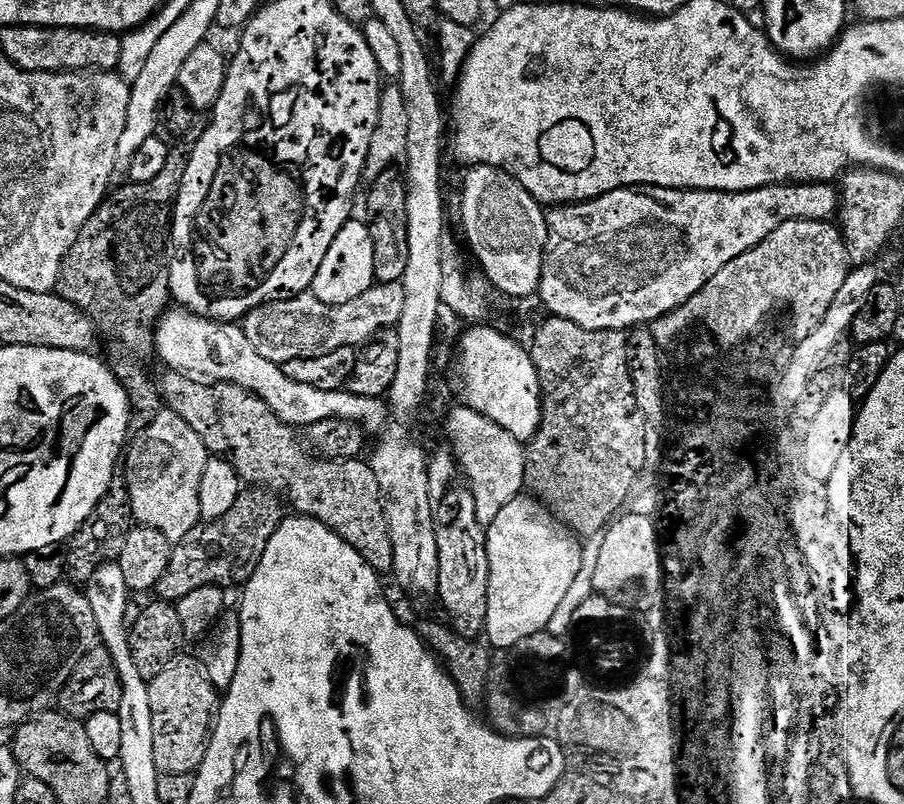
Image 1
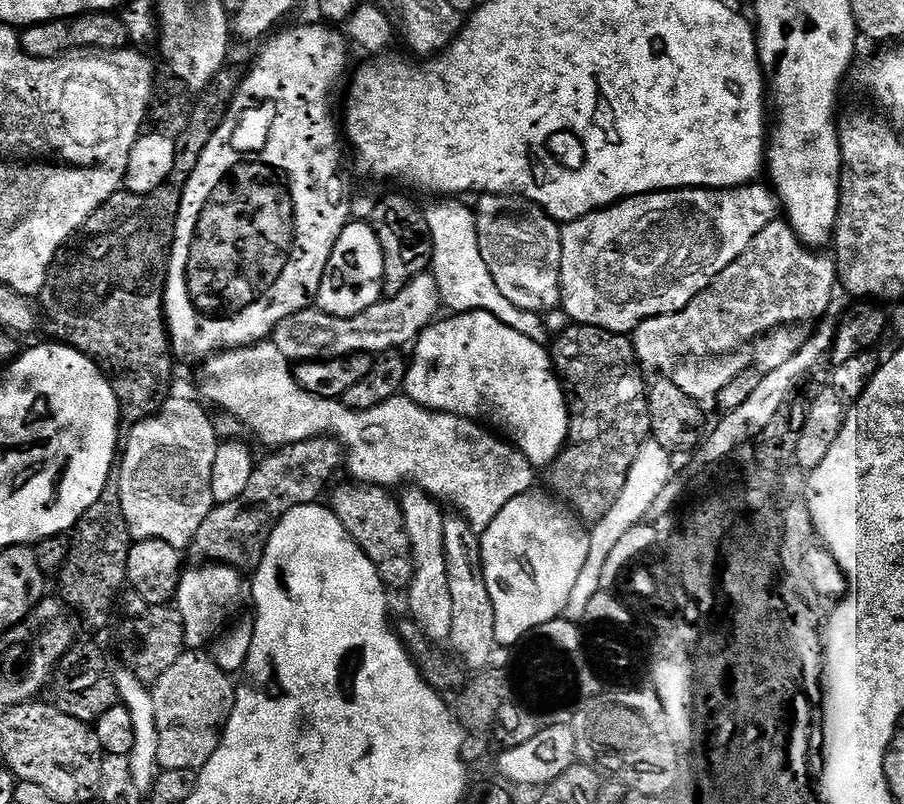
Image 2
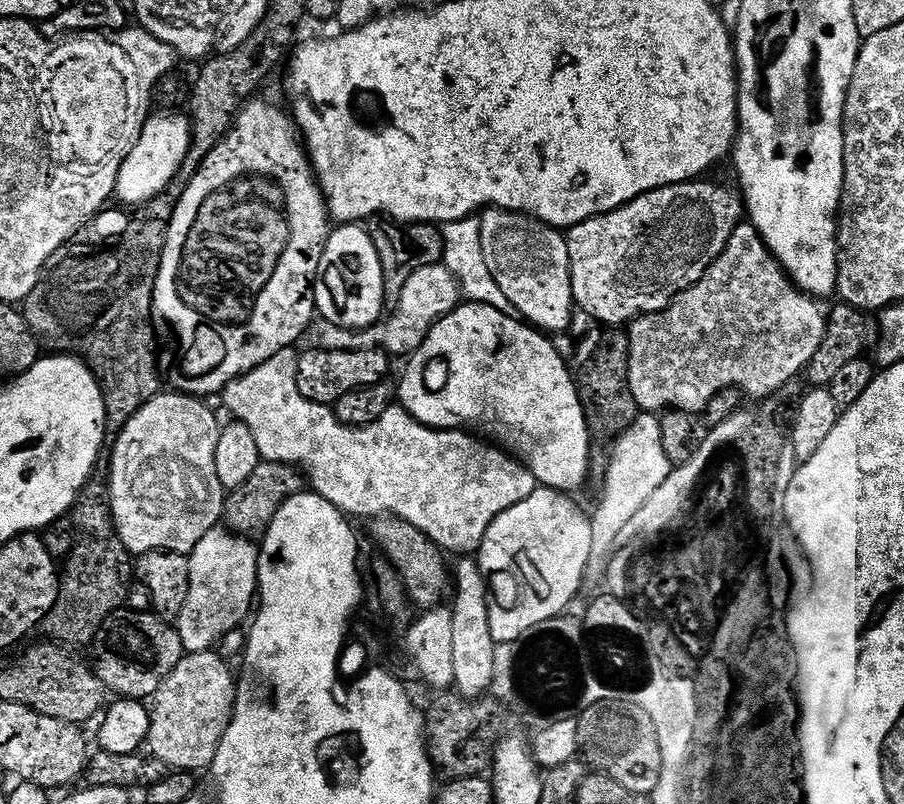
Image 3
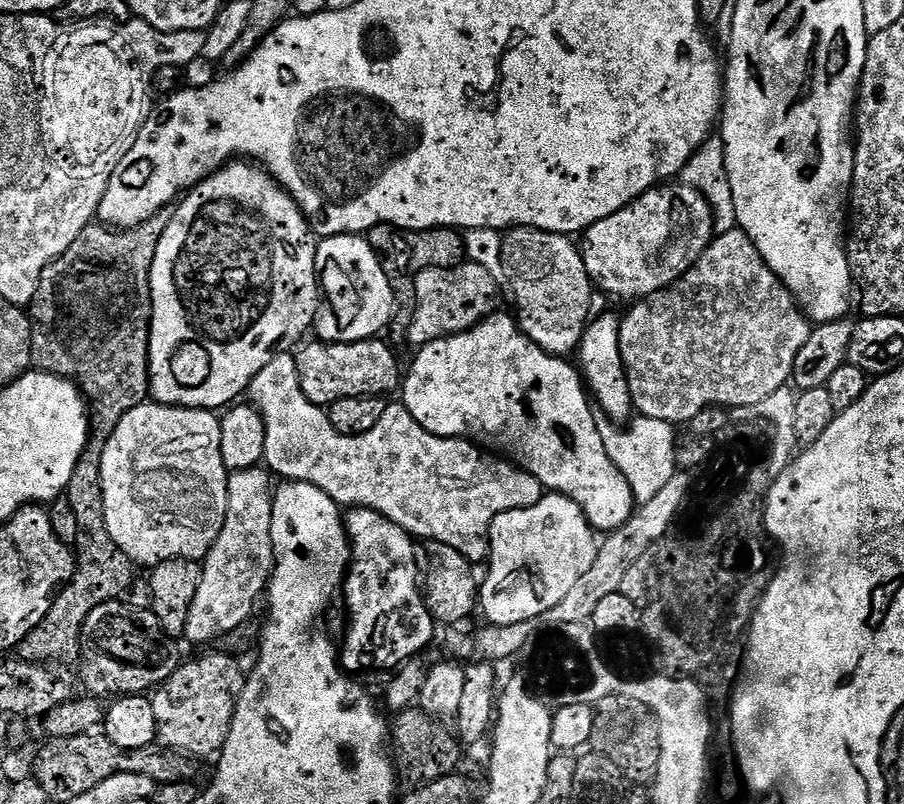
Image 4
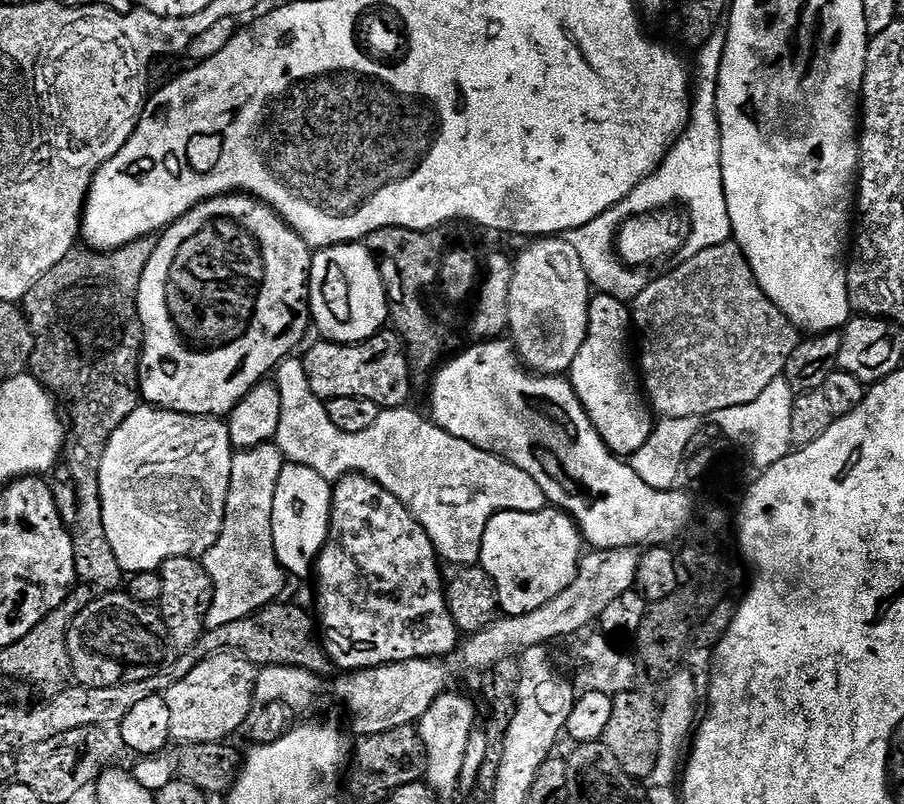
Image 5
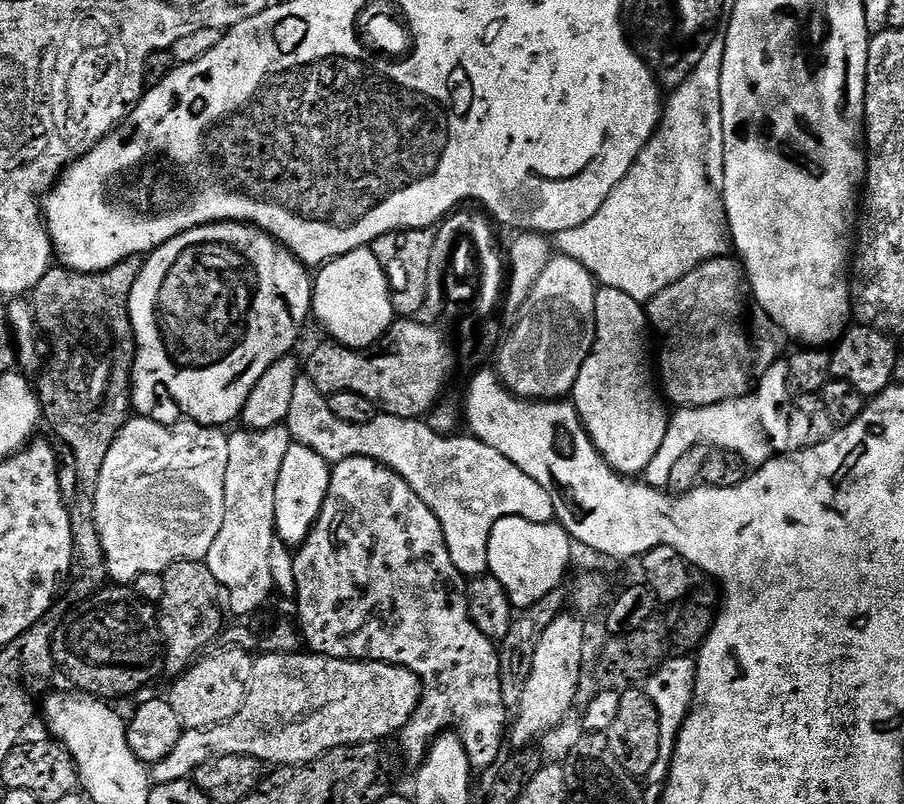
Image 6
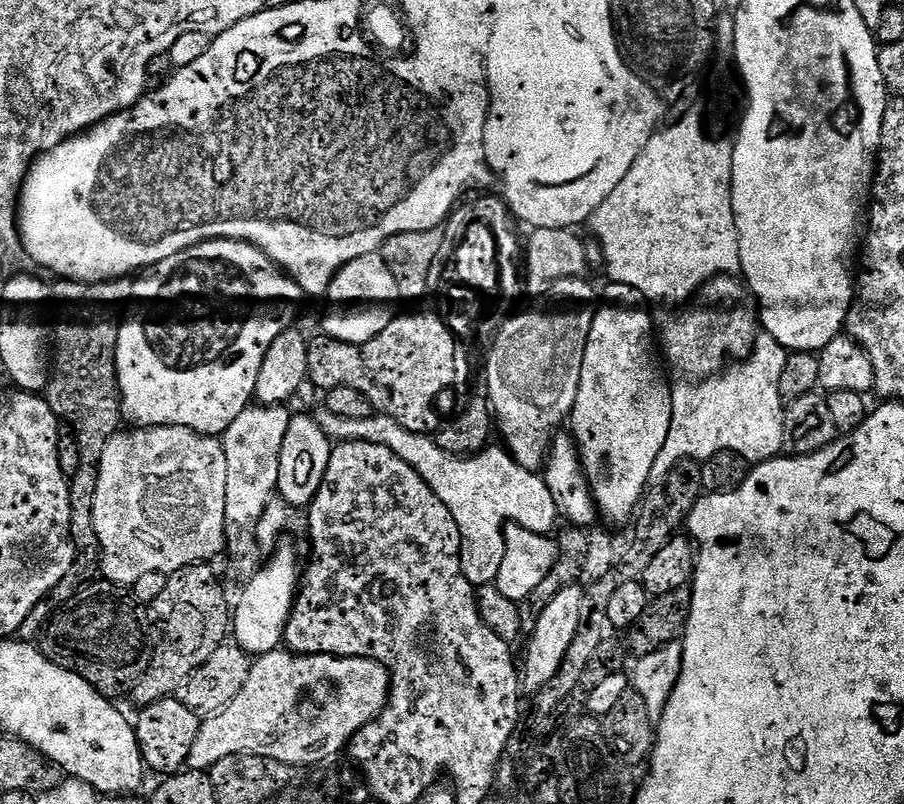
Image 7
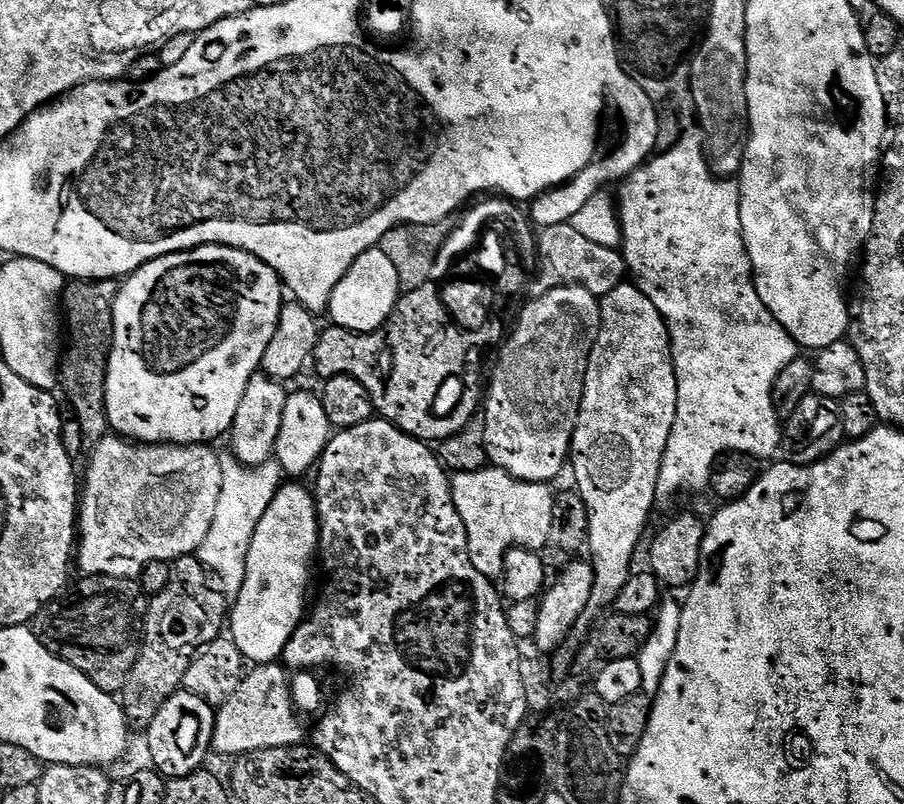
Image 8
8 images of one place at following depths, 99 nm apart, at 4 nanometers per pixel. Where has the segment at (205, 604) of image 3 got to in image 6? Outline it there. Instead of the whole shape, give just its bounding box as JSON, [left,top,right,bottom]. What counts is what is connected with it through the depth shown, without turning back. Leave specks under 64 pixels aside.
[206,426,294,616]

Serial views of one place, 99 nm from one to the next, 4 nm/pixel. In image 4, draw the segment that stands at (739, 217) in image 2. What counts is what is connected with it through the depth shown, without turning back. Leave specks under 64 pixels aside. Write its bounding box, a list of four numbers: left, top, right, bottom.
[582,182,714,302]

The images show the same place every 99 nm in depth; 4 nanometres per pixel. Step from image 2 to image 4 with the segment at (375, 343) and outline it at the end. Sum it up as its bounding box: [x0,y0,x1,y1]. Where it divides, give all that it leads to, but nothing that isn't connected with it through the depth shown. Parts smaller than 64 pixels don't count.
[408,262,494,346]

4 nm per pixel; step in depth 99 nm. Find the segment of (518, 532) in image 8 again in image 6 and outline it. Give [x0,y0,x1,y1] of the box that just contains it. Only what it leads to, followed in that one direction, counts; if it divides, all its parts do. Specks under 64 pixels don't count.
[286,374,556,578]

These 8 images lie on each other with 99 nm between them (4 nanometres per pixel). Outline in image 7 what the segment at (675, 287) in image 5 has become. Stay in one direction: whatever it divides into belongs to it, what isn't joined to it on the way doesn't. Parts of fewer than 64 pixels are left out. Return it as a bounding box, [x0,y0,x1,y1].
[662,275,762,377]

